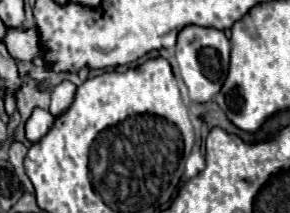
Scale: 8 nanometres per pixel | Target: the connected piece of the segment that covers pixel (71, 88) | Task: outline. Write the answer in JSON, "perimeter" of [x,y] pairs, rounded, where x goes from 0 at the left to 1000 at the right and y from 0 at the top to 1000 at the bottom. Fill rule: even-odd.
{"perimeter":[[[217,380],[217,399],[183,418],[183,437],[176,437],[176,512],[169,512],[183,549],[231,521],[231,502],[252,484],[262,418],[266,408],[241,380]]]}

